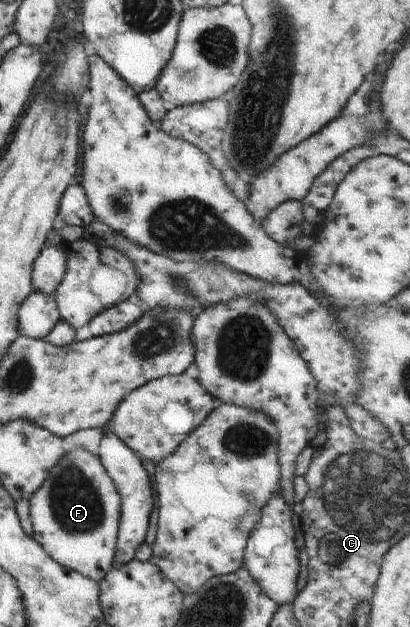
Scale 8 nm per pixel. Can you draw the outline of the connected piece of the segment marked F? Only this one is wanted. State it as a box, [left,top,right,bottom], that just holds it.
[29,449,121,582]

